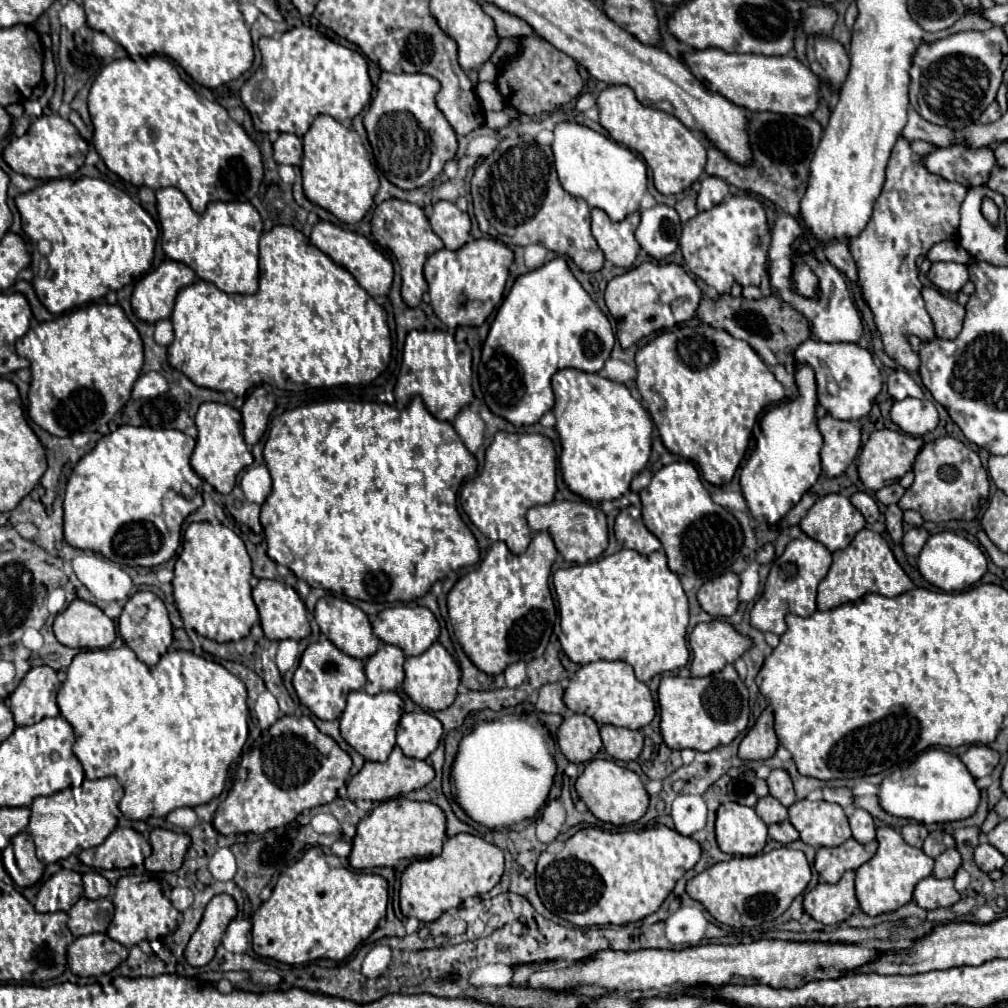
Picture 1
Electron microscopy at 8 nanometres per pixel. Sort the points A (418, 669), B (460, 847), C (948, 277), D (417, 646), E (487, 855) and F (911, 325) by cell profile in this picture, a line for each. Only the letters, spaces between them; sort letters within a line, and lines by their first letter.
A
B E
C
D
F

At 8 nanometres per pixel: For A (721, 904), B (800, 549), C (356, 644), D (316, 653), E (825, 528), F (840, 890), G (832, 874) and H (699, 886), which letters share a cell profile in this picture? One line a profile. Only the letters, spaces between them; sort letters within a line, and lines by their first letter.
A H
B
C
D
E
F
G

